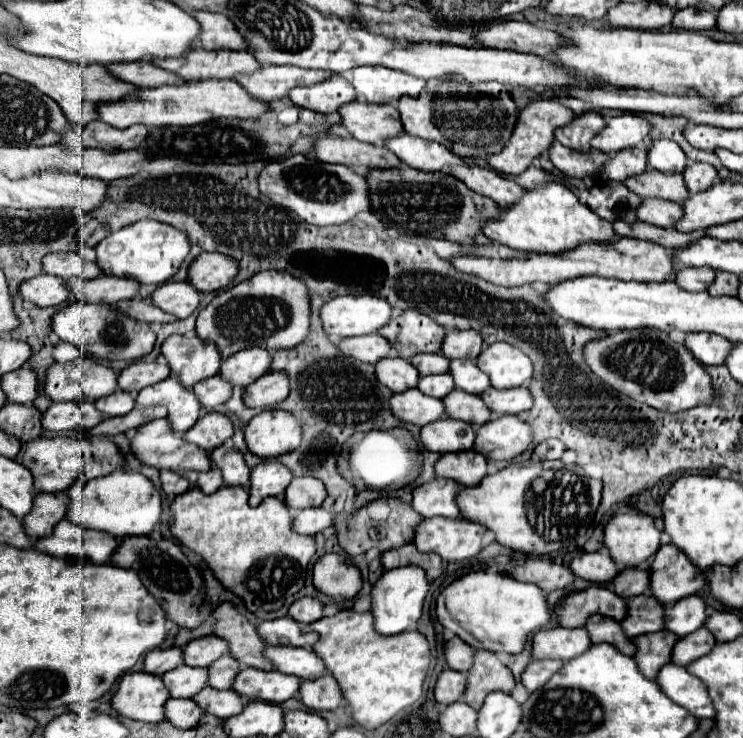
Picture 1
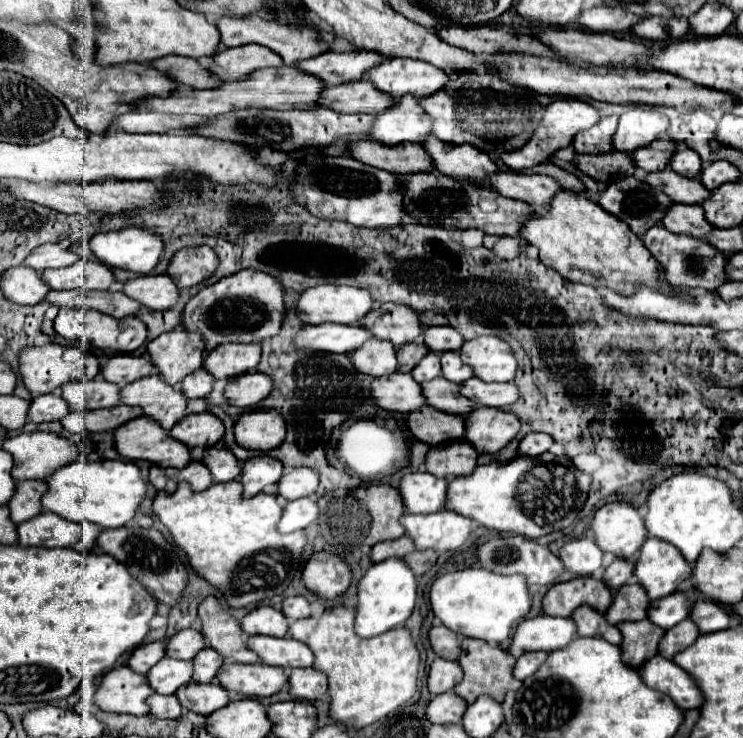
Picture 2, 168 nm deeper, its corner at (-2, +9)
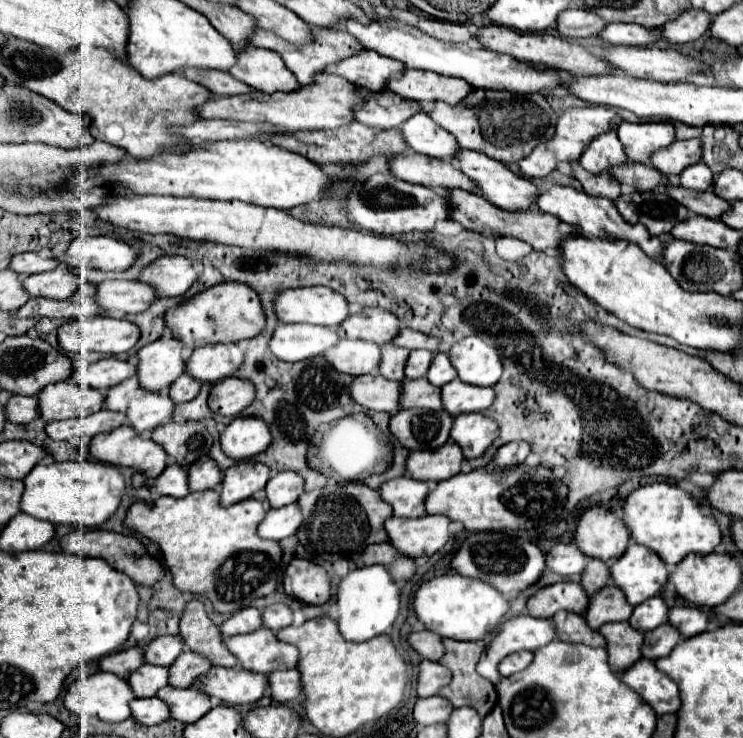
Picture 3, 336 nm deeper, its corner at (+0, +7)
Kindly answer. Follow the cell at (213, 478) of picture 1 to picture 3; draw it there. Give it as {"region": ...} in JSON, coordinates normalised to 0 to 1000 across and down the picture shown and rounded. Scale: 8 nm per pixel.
{"region":[[[226,630],[218,644],[213,644],[210,649],[199,649],[197,657],[213,671],[248,673],[256,668],[253,638],[250,633],[242,633],[242,630]]]}

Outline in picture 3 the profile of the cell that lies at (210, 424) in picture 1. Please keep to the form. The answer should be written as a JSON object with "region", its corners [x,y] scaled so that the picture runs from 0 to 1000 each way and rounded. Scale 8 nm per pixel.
{"region":[[[269,570],[223,573],[205,584],[205,595],[221,606],[231,627],[245,633],[275,622],[285,606],[285,589]]]}

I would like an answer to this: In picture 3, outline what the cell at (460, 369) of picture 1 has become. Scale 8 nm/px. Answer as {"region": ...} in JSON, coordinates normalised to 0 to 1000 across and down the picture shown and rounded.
{"region":[[[584,478],[581,495],[576,500],[576,516],[587,524],[598,524],[600,519],[606,519],[614,511],[616,511],[614,500],[608,497],[603,481],[600,478]]]}

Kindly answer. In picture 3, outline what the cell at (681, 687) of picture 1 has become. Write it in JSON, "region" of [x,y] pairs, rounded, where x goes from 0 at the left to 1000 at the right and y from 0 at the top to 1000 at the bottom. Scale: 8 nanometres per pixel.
{"region":[[[861,893],[861,898],[853,898],[837,912],[837,923],[861,939],[886,969],[910,966],[915,961],[915,934],[904,917],[888,912],[875,893]]]}

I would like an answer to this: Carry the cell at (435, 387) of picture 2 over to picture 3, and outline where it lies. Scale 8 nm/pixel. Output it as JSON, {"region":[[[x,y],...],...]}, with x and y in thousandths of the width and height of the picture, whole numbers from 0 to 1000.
{"region":[[[544,514],[541,516],[541,551],[568,551],[579,557],[598,554],[592,524],[581,524],[576,514]]]}

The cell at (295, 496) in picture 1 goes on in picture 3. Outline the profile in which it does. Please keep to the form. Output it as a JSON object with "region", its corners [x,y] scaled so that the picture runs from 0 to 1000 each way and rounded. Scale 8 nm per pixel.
{"region":[[[377,638],[358,657],[358,676],[363,687],[382,687],[409,668],[409,649],[396,638]]]}

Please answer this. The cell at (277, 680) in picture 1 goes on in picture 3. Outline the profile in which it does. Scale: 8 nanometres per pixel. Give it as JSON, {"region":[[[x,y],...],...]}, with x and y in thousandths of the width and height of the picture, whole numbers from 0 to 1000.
{"region":[[[285,904],[272,920],[272,936],[293,944],[304,955],[345,953],[361,934],[361,915],[334,909],[328,904]]]}

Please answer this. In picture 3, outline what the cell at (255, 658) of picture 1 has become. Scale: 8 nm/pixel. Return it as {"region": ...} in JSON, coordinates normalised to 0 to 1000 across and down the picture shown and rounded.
{"region":[[[261,812],[250,820],[242,841],[242,860],[250,871],[250,879],[277,888],[285,901],[318,904],[320,893],[301,877],[301,863],[293,852],[296,850],[288,847],[277,833],[277,822],[269,812]]]}

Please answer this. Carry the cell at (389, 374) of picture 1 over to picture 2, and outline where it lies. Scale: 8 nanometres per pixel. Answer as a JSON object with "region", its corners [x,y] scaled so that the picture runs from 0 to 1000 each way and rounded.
{"region":[[[498,457],[487,470],[471,478],[471,486],[476,497],[485,505],[514,511],[533,503],[533,470],[525,467],[525,462],[511,462],[506,457]]]}

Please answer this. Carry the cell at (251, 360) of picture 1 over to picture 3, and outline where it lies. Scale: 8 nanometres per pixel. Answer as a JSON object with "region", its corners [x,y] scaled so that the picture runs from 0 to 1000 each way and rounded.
{"region":[[[320,467],[266,470],[250,486],[250,505],[272,519],[293,519],[310,511],[328,492],[328,476]]]}

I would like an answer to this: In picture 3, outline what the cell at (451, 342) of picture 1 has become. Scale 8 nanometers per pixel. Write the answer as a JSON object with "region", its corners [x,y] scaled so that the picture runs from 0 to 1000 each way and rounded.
{"region":[[[541,446],[538,454],[533,457],[530,467],[536,470],[546,470],[546,473],[576,473],[576,476],[587,476],[592,467],[592,459],[587,459],[584,454],[568,451],[568,449],[557,449],[557,446]]]}

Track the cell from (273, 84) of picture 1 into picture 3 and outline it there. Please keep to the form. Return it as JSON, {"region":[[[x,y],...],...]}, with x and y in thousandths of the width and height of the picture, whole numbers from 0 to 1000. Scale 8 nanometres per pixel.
{"region":[[[487,66],[485,72],[468,77],[468,80],[441,88],[436,96],[447,99],[447,102],[458,102],[485,121],[511,123],[511,121],[517,121],[520,107],[536,104],[541,93],[544,93],[544,88],[538,88],[533,80],[511,77],[511,72],[506,72],[506,69]]]}

